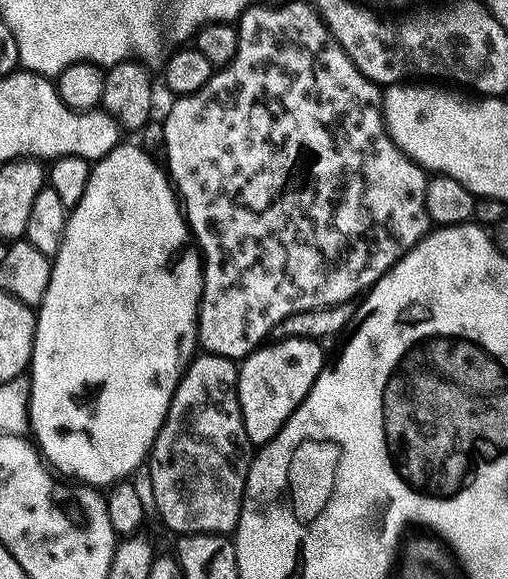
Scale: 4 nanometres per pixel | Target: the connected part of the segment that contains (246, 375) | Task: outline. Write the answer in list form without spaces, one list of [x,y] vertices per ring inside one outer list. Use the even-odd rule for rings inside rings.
[[[307,340],[273,342],[240,363],[238,398],[252,447],[268,446],[307,398],[327,367],[323,348]]]

